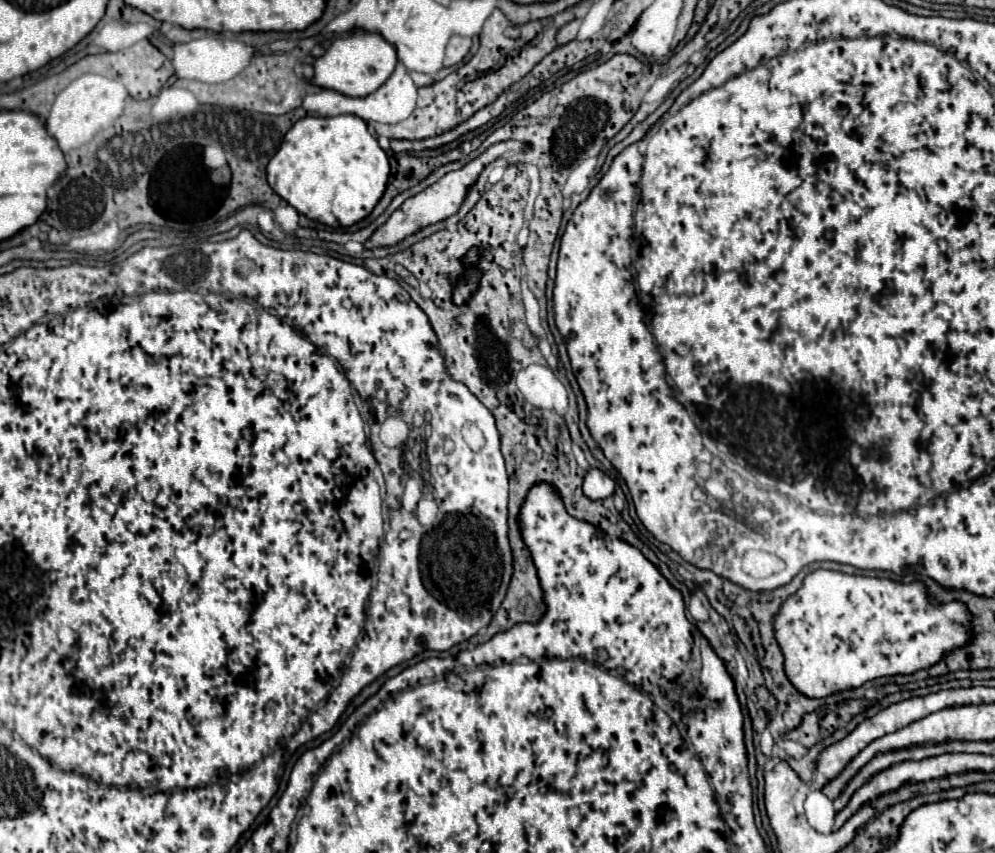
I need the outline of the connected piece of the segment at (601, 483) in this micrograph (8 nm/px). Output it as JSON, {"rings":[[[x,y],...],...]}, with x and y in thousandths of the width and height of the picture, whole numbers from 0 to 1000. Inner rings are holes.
{"rings":[[[594,550],[592,557],[588,559],[586,576],[588,576],[588,583],[600,587],[600,585],[608,585],[608,583],[616,580],[616,571],[618,571],[618,566],[606,552]]]}

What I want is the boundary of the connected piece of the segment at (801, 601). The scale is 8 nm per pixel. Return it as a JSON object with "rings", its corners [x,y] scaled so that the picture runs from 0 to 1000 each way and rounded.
{"rings":[[[821,667],[815,669],[805,691],[797,695],[783,712],[777,726],[779,749],[787,766],[787,782],[791,796],[809,817],[827,819],[843,810],[861,808],[867,801],[895,791],[916,791],[924,784],[942,780],[954,763],[970,758],[978,751],[978,721],[974,721],[970,707],[938,707],[930,693],[930,686],[902,683],[885,676],[851,674],[845,669]]]}

